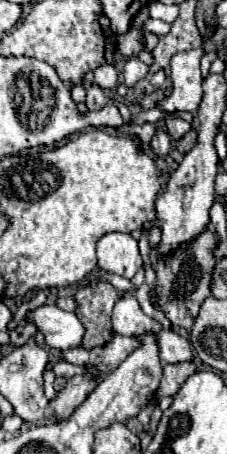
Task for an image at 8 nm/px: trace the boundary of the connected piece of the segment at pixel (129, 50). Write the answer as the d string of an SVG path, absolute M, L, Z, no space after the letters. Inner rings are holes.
M130 29L124 37L118 35L118 39L116 39L116 53L122 55L122 57L138 55L138 51L142 49L138 37L140 37L140 31L138 29Z

